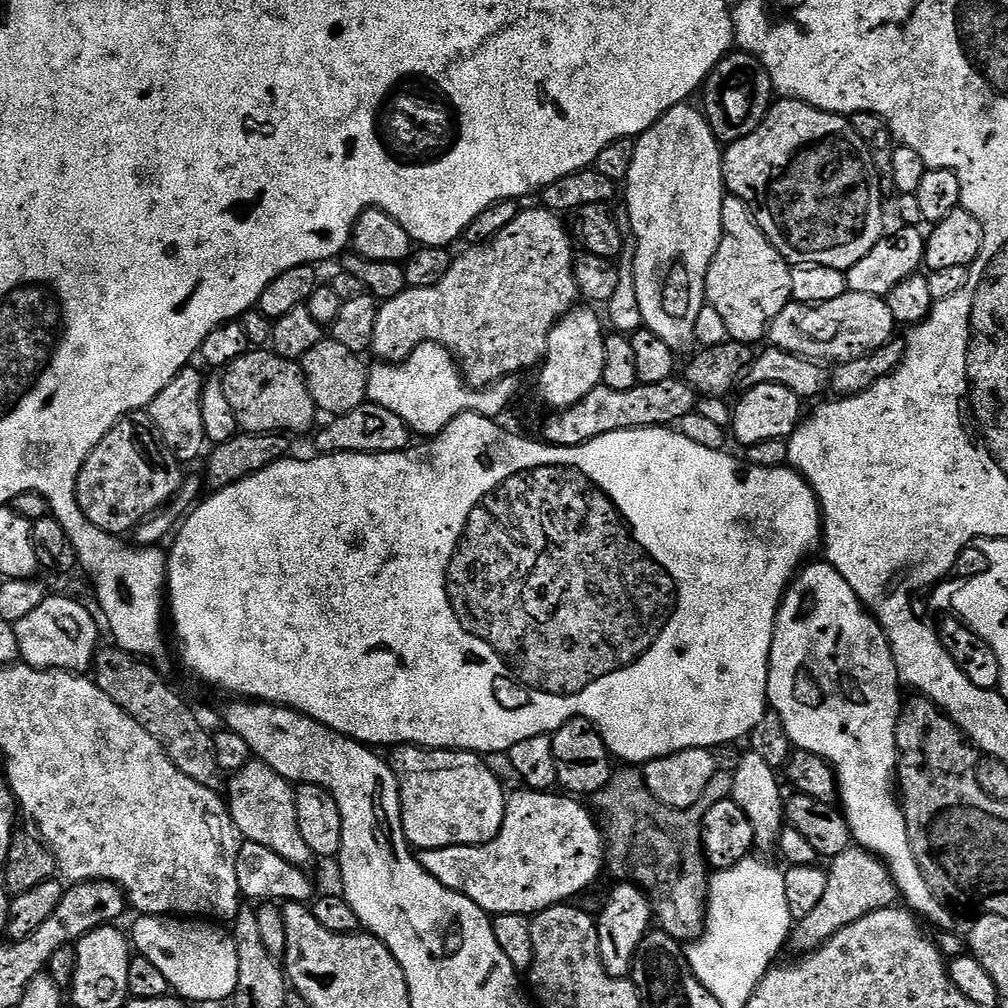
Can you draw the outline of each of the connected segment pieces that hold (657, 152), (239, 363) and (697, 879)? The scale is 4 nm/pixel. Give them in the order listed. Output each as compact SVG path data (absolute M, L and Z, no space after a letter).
M688 102L674 106L666 114L662 114L662 118L658 118L658 122L654 122L652 128L647 128L639 136L636 140L636 149L634 150L634 166L630 166L630 174L626 181L626 187L628 187L626 203L629 208L630 220L633 222L634 233L637 234L638 240L638 254L634 260L634 282L637 286L638 304L641 307L641 314L644 320L643 327L648 328L654 334L658 334L658 338L662 338L662 342L666 342L666 346L670 346L678 354L683 353L683 348L693 347L696 344L694 322L698 322L698 314L706 306L706 297L704 295L706 274L710 270L710 262L722 242L722 234L724 233L724 227L722 226L722 202L726 195L726 189L724 186L724 154L722 145L717 140L714 130L710 130L708 120L705 118L703 111L699 107L691 108L692 106Z
M250 350L223 369L222 379L226 399L243 431L258 434L313 431L318 409L306 386L303 367L297 361L282 358L271 350Z
M624 766L621 770L613 771L610 782L602 790L598 790L594 797L594 815L600 825L600 831L604 833L606 841L606 872L607 875L613 876L613 881L623 882L626 884L634 884L644 892L648 893L648 900L652 904L652 915L655 923L666 933L670 934L670 938L681 942L691 942L700 939L704 935L704 919L708 916L708 878L710 869L707 860L704 859L704 849L700 847L702 842L702 822L704 815L708 809L708 804L701 802L692 808L667 808L662 802L658 802L658 798L654 798L654 794L650 794L650 790L644 781L643 771L636 766Z

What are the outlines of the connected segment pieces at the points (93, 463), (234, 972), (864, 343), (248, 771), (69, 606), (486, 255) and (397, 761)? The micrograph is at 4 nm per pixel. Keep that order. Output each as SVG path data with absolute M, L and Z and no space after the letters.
M125 418L110 429L106 438L89 454L76 483L78 506L82 506L82 514L98 526L98 530L106 530L112 536L123 537L124 532L131 533L138 525L144 523L149 516L156 515L165 504L169 503L184 485L185 469L181 461L174 458L172 451L160 440L160 433L152 427L147 419Z
M143 914L135 917L136 925L130 931L130 943L139 955L150 958L158 970L162 970L166 977L169 989L185 1001L201 1000L208 1004L211 1000L224 1000L235 997L238 986L238 950L231 931L224 932L219 923L209 922L204 918L181 918L175 914L170 916L146 916Z
M848 291L842 294L842 298L834 298L831 302L788 303L782 314L778 314L778 318L774 318L768 327L766 340L778 350L835 366L876 352L878 346L886 346L886 342L894 339L897 332L894 314L890 314L890 306L885 297Z
M252 759L245 768L231 773L226 784L226 803L228 813L232 815L232 825L245 841L266 846L294 867L307 869L308 863L313 863L310 846L306 846L302 834L298 834L298 810L293 785L282 778L282 774L270 770L270 766L262 761Z
M48 594L37 609L31 610L21 621L15 625L16 641L20 647L18 656L23 663L29 664L31 668L41 670L55 670L57 672L75 672L84 674L93 667L93 660L98 649L101 647L100 628L92 617L88 608L83 608L76 600L68 596L54 596Z
M537 206L537 208L525 207L518 214L518 218L514 218L514 222L510 222L510 226L506 226L506 230L502 230L495 238L488 240L484 244L474 244L465 247L465 252L453 259L450 270L446 270L446 278L442 278L442 282L438 282L434 286L426 286L425 288L407 287L402 294L398 294L398 298L390 298L383 301L378 307L378 322L374 322L374 338L372 339L370 349L371 355L376 355L375 359L380 362L401 364L418 346L422 346L423 344L440 344L445 350L451 352L456 357L464 383L469 388L477 390L491 388L499 380L504 380L508 376L521 374L520 372L526 371L527 368L533 367L532 369L535 369L543 361L544 355L548 353L548 339L554 330L554 326L567 312L571 312L578 304L576 279L574 278L574 251L572 252L572 248L574 249L574 240L566 224L566 229L564 229L564 224L560 220L563 219L557 213L549 212L543 206Z
M402 744L391 749L390 763L400 791L400 812L404 837L413 849L445 848L490 842L502 830L506 789L488 768L485 757L475 752L427 749L415 744Z

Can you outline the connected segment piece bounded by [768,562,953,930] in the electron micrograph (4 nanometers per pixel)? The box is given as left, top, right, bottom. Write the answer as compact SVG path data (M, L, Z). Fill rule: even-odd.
M805 563L796 573L776 615L776 629L768 659L768 702L771 711L782 718L786 734L799 751L818 754L832 765L840 786L838 800L852 827L853 841L883 860L896 882L897 893L905 900L903 903L917 917L937 924L937 929L951 929L953 925L952 916L947 912L949 909L932 893L930 882L926 882L918 866L918 858L914 858L912 853L902 800L898 795L896 727L902 711L902 681L896 669L896 659L892 657L892 647L880 623L854 594L850 582L846 582L846 578L842 578L842 574L838 574L830 563L812 563Z

